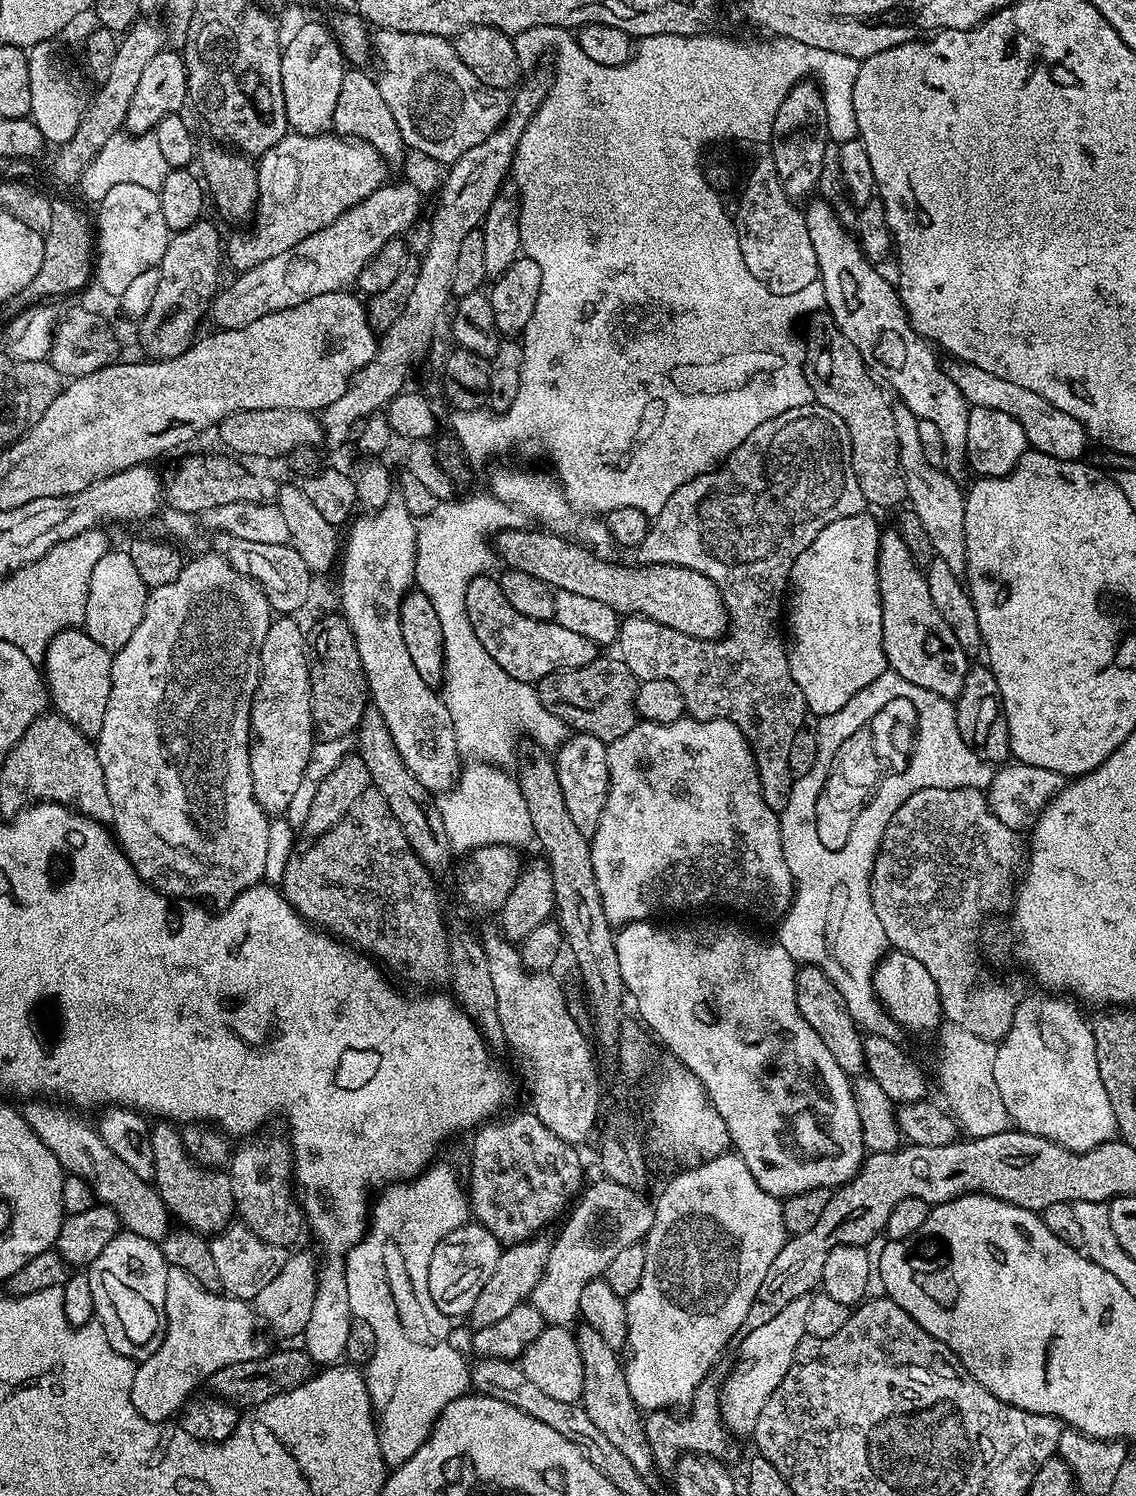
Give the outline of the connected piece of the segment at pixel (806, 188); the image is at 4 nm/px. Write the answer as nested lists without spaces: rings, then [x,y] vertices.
[[[810,80],[800,81],[791,88],[790,94],[783,99],[782,105],[778,108],[778,114],[775,115],[772,134],[768,142],[772,144],[770,155],[774,158],[776,173],[788,196],[793,200],[809,197],[819,187],[825,146],[828,143],[828,115],[824,96],[817,83]]]

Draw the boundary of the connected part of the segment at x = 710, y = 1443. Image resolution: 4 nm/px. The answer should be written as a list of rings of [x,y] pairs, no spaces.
[[[712,1382],[699,1384],[686,1411],[688,1411],[688,1416],[682,1417],[681,1420],[672,1416],[676,1414],[668,1410],[647,1413],[644,1429],[652,1456],[656,1460],[657,1469],[671,1469],[682,1454],[724,1458],[724,1455],[731,1450],[734,1440],[728,1429],[724,1427],[724,1421],[720,1418],[720,1397],[715,1383],[713,1385]]]

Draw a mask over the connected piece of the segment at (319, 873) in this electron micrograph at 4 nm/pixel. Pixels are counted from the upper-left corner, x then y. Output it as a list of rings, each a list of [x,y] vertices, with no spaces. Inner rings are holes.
[[[375,790],[364,792],[362,798],[358,802],[354,802],[350,818],[338,822],[330,831],[315,837],[309,844],[312,845],[310,845],[301,856],[299,856],[299,854],[293,854],[289,858],[282,881],[282,891],[285,898],[288,899],[292,909],[295,910],[302,919],[308,921],[309,924],[315,926],[317,929],[339,938],[343,943],[357,950],[363,950],[365,953],[371,954],[377,961],[383,962],[385,965],[388,963],[402,979],[412,984],[424,986],[449,979],[448,934],[450,928],[449,925],[444,925],[444,908],[440,905],[440,892],[436,889],[435,882],[432,881],[435,880],[433,873],[429,872],[426,865],[420,861],[418,854],[414,854],[410,842],[406,842],[406,834],[402,834],[402,826],[398,826],[398,818],[394,818],[394,814],[390,814],[390,806],[386,806],[386,798],[382,798],[380,792]]]

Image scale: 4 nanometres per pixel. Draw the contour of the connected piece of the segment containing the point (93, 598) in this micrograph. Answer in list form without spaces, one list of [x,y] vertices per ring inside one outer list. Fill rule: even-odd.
[[[109,550],[102,554],[102,558],[98,558],[94,566],[94,574],[90,574],[83,631],[87,632],[90,638],[94,638],[98,646],[102,646],[110,653],[115,654],[122,650],[122,646],[130,642],[134,630],[138,630],[138,622],[142,622],[149,591],[127,551]]]

